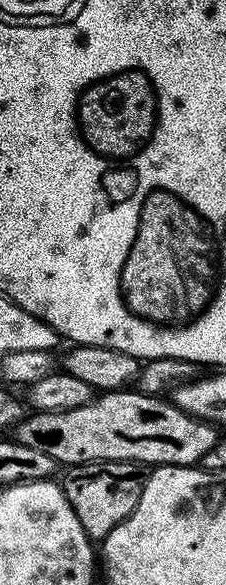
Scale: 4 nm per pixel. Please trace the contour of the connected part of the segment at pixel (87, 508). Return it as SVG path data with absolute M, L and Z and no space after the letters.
M82 464L68 469L69 477L63 480L65 497L75 510L75 518L83 522L83 530L94 542L104 541L115 526L119 526L137 508L139 498L145 489L146 477L135 464Z

